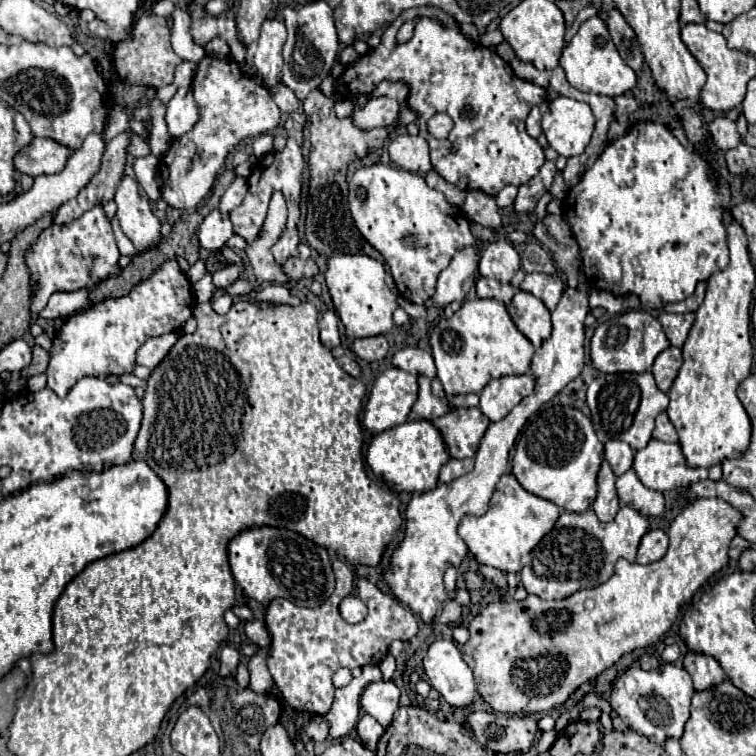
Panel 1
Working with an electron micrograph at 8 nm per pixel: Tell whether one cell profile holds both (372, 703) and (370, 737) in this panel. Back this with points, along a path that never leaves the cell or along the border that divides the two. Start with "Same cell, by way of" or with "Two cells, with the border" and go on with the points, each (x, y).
Two cells, with the border (361, 713), (368, 713), (369, 715), (371, 715), (371, 717), (374, 717), (381, 724), (381, 727), (384, 727), (385, 729)

